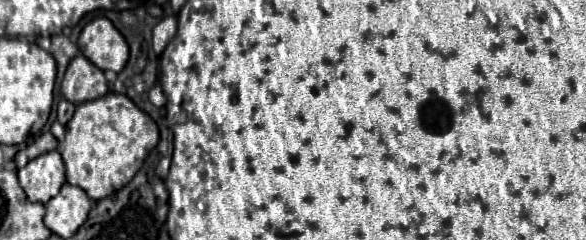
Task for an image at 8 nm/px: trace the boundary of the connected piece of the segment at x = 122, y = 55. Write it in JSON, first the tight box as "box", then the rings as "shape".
{"box":[77,18,129,72],"shape":[[[109,18],[91,20],[81,30],[77,46],[81,54],[101,70],[121,72],[129,58],[129,46]]]}

